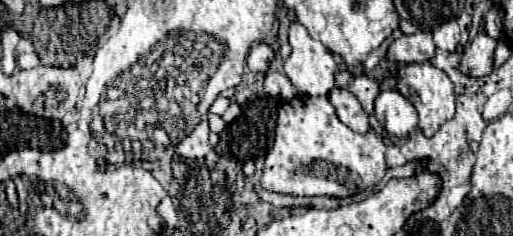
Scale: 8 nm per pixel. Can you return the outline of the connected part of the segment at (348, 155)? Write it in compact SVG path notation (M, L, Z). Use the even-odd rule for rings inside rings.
M297 95L285 101L279 107L275 143L265 157L265 169L261 177L261 187L267 191L287 193L287 195L333 195L333 197L349 197L367 187L373 187L385 175L385 143L377 135L375 129L369 129L365 135L351 131L347 125L339 121L333 105L327 97L307 97Z

